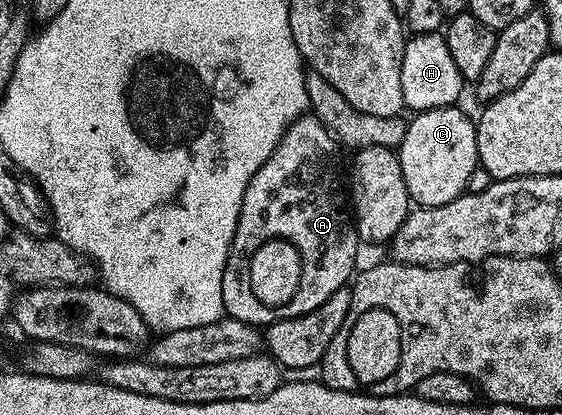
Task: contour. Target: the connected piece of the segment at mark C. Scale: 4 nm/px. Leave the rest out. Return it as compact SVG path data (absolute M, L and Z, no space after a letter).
M459 105L421 110L411 119L406 136L398 148L402 180L406 180L409 199L417 207L441 206L460 197L468 189L470 172L478 164L476 123L460 111Z

